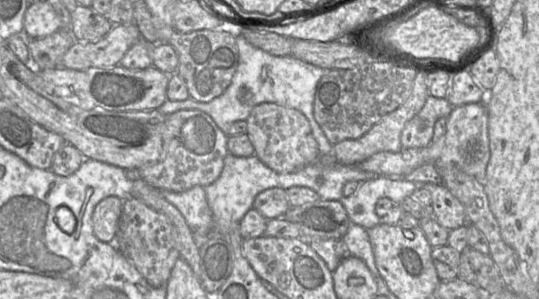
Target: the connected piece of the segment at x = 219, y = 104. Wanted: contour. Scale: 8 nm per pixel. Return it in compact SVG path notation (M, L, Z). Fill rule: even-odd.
M237 34L236 44L239 63L231 84L222 95L210 102L198 102L192 98L184 101L169 101L167 99L157 110L166 116L180 110L200 110L208 114L227 135L230 126L236 121L246 121L255 106L261 103L276 103L303 113L309 121L320 154L333 154L333 146L329 143L314 117L314 99L317 84L321 77L326 74L326 71L331 69L318 67L292 55L274 56L253 46L241 34Z

